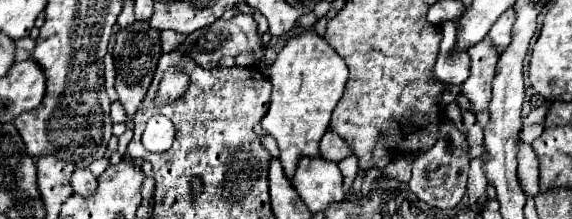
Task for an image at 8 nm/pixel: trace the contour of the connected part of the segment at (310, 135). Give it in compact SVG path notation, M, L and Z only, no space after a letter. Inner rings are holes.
M308 30L308 32L302 32L302 34L298 34L286 42L286 46L280 50L276 62L268 68L268 78L272 82L272 100L270 100L268 114L262 118L262 128L270 136L276 138L276 142L280 146L280 162L284 166L286 176L292 178L300 158L320 154L318 144L322 140L322 134L328 130L332 110L336 108L336 104L344 96L344 88L348 82L348 66L322 36Z

